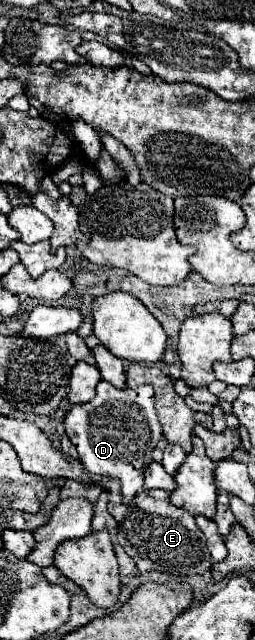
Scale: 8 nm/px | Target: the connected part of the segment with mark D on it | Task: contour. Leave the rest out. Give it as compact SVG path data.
M109 382L97 384L97 396L85 404L75 404L67 410L65 432L79 452L83 466L101 476L121 480L123 502L129 502L143 490L145 468L151 464L151 452L161 440L161 424L153 408L153 388L149 384L137 388L115 388Z

